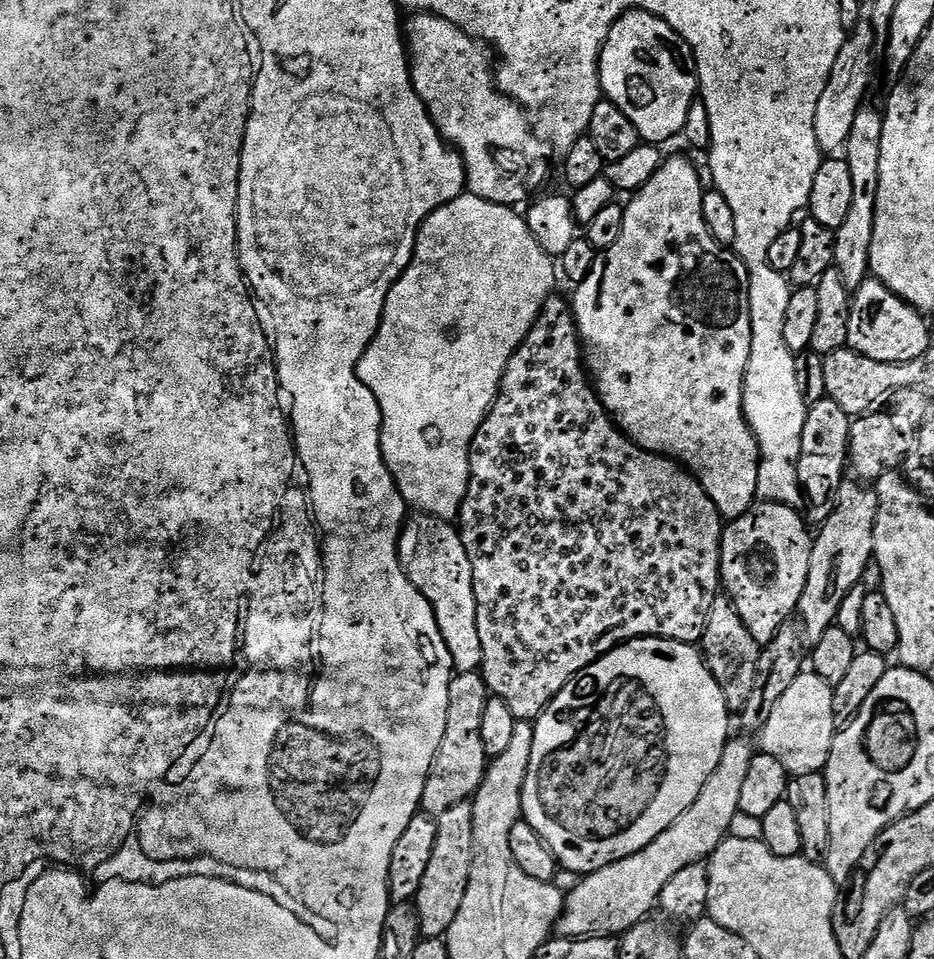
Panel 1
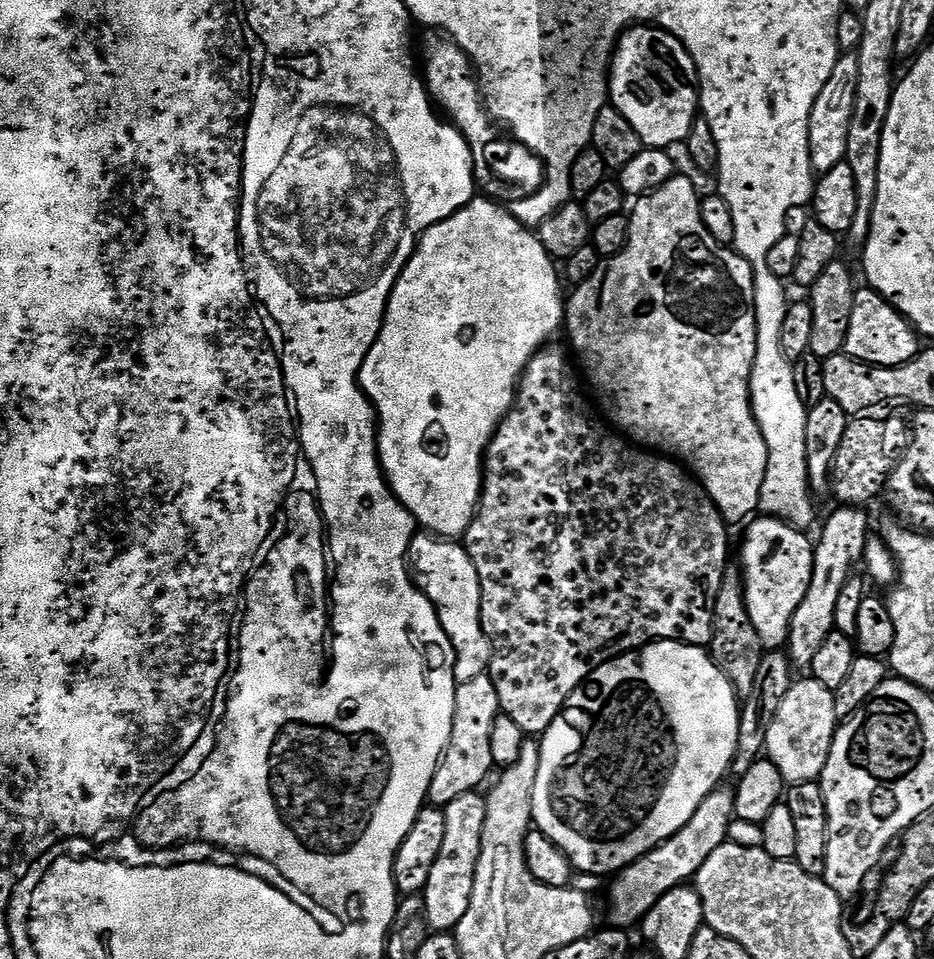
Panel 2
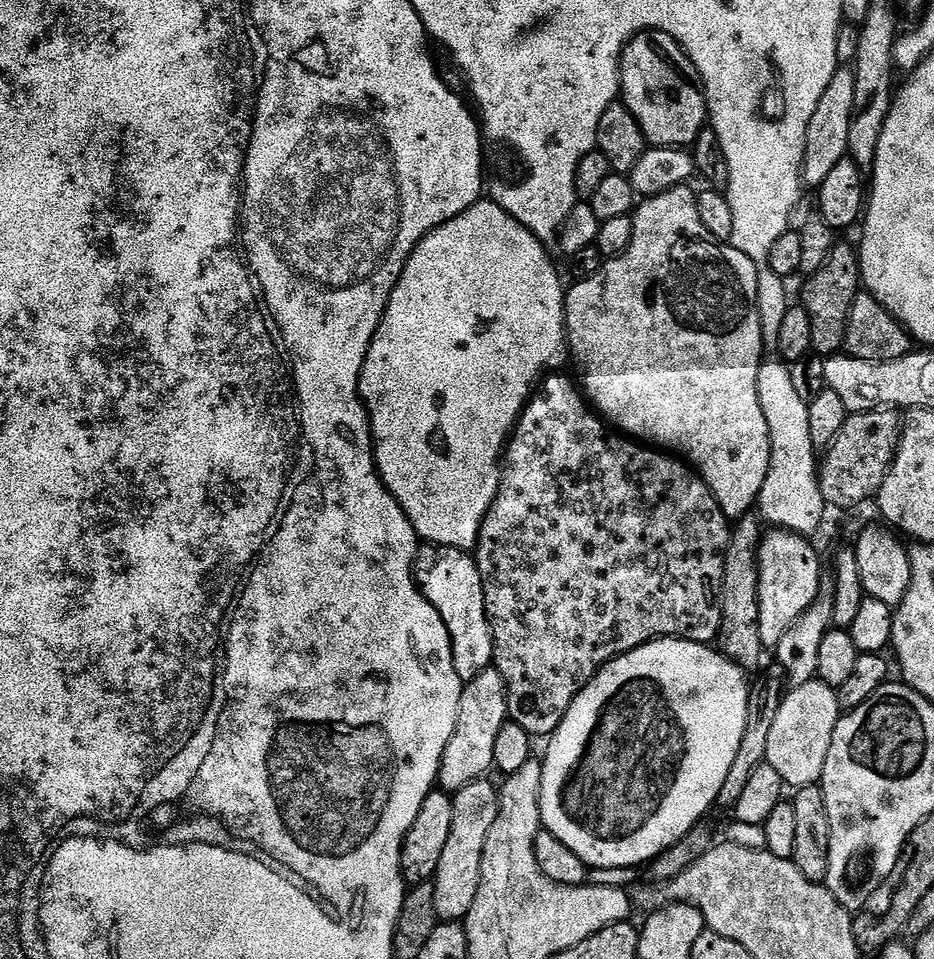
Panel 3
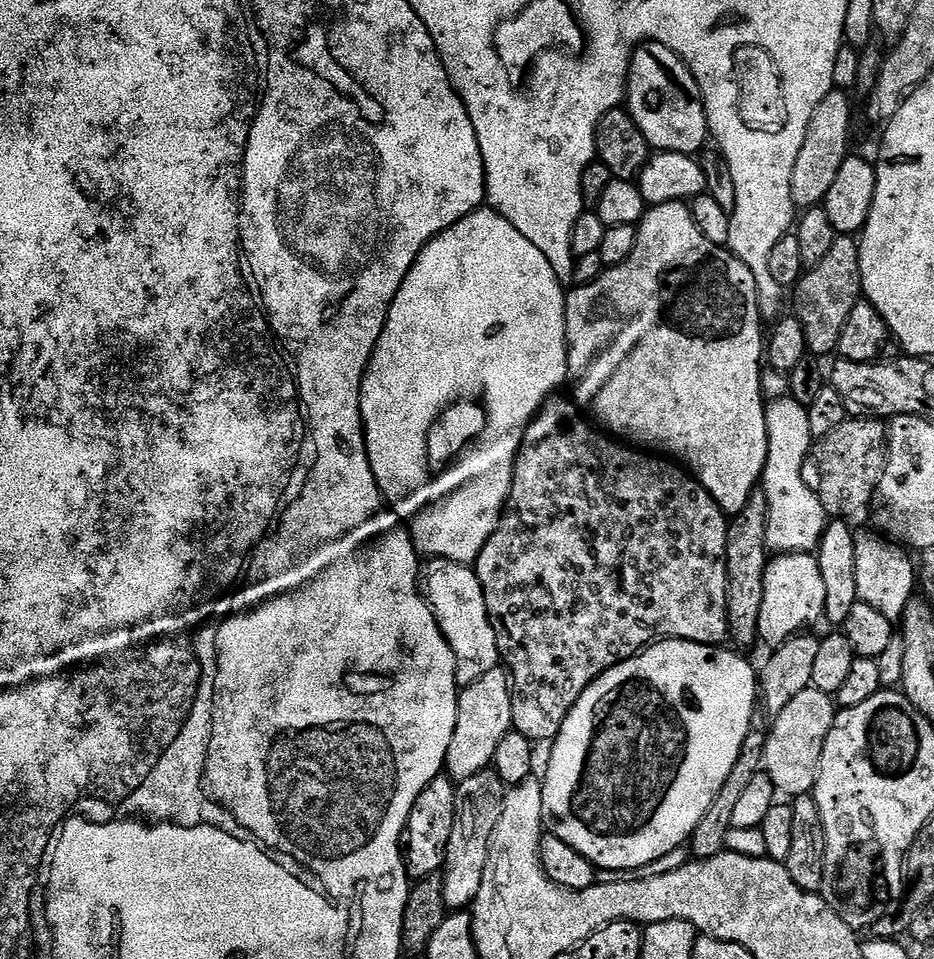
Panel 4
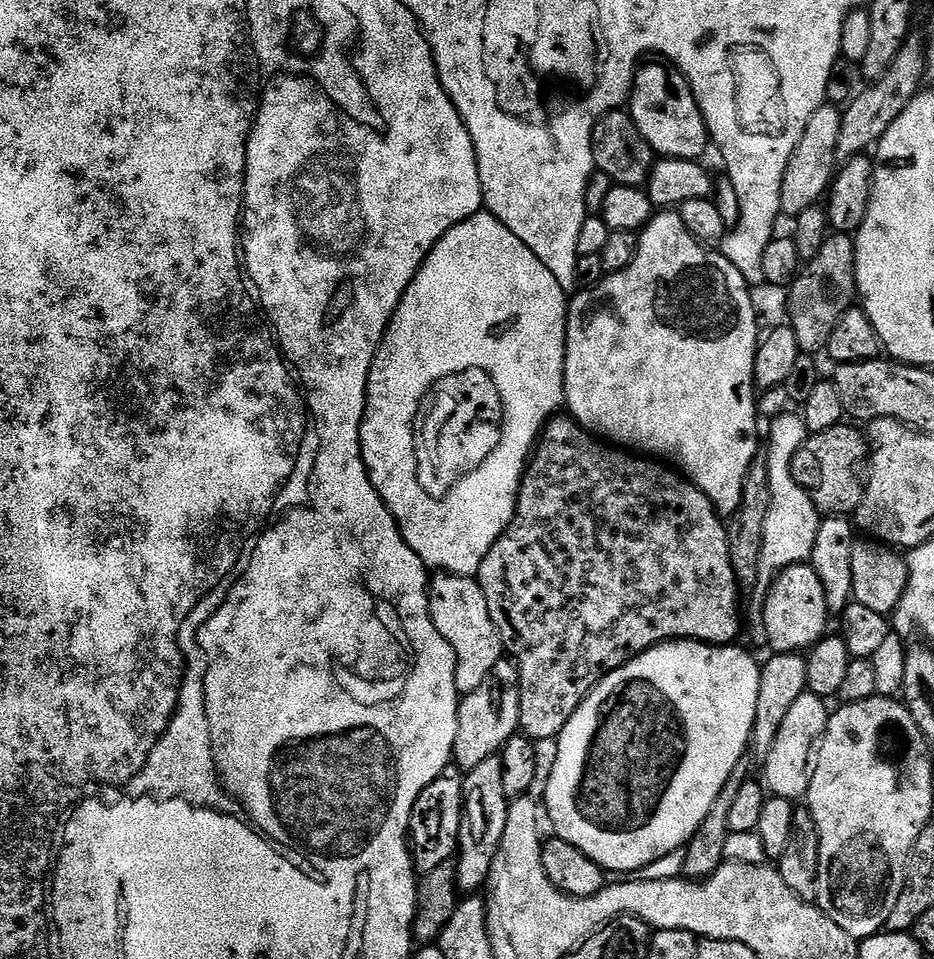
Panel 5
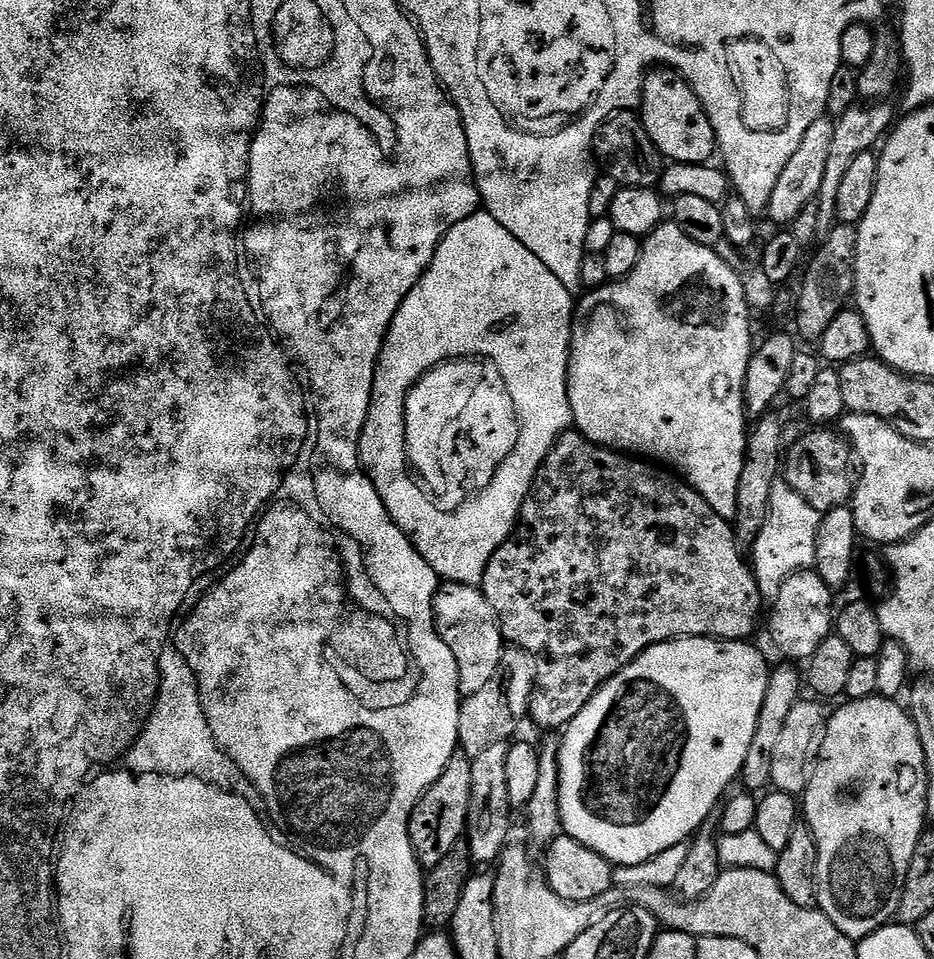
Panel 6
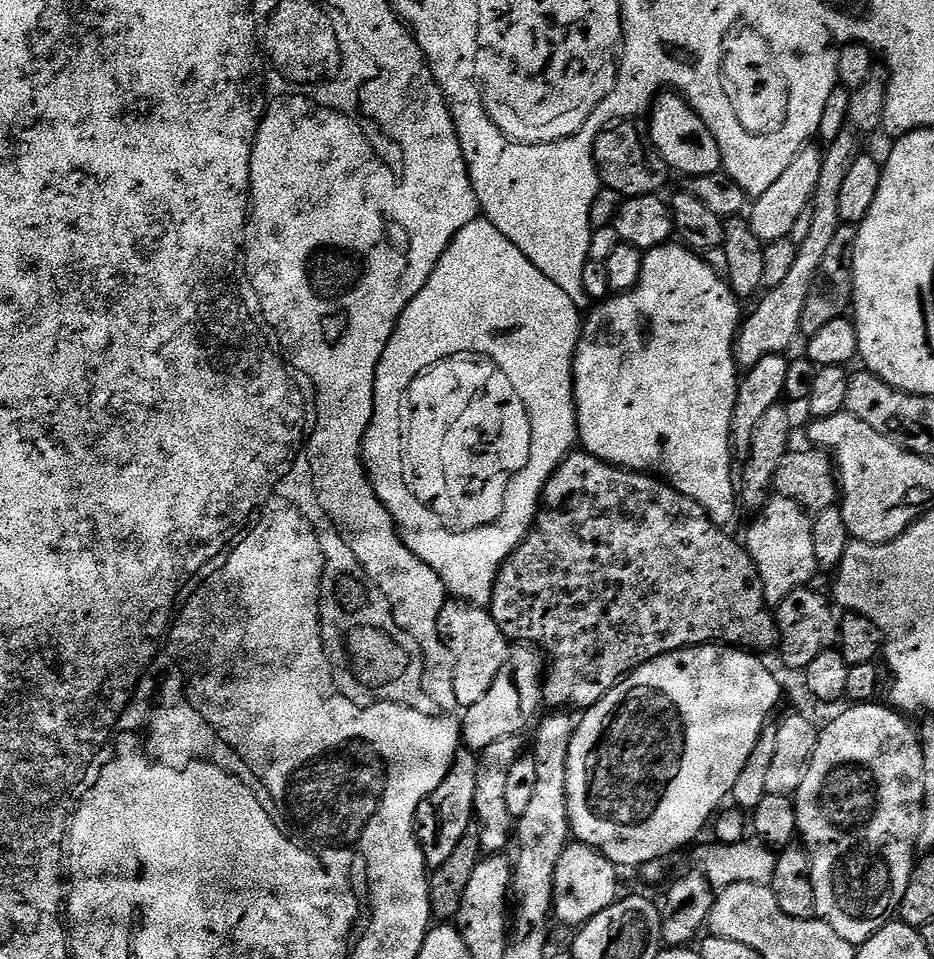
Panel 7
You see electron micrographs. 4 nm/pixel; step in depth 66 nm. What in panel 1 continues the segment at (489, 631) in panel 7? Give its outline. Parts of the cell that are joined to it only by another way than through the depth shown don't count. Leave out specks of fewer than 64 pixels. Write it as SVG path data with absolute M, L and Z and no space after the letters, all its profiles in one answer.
M425 512L409 515L400 532L400 565L406 578L424 595L426 602L434 610L434 618L438 622L438 630L446 642L446 650L450 650L452 666L456 672L480 672L482 658L482 641L478 638L478 614L474 598L474 570L470 570L470 558L466 554L466 546L462 546L459 527L437 516L428 516Z

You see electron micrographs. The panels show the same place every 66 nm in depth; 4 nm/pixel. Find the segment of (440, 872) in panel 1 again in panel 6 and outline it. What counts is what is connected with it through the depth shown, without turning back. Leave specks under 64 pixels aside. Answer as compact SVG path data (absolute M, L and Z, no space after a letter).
M507 743L495 744L482 750L482 754L471 757L470 770L470 806L468 807L468 827L466 843L472 855L473 865L495 865L500 859L502 850L510 843L508 831L512 828L514 809L510 794L506 794L506 754Z

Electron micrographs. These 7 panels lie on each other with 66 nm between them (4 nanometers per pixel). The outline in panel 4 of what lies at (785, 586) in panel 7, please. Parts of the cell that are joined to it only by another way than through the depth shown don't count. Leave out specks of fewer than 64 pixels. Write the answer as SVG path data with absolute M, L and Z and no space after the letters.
M784 394L781 400L767 401L766 430L768 431L768 457L762 477L762 490L766 494L767 544L771 551L812 552L819 547L828 517L817 491L808 486L804 478L804 463L809 463L814 437L810 430L807 407Z

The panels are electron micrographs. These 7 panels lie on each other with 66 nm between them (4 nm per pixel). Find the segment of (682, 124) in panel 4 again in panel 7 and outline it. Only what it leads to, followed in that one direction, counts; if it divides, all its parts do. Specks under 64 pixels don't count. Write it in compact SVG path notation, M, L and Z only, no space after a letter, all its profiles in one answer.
M672 90L661 91L652 102L648 118L646 131L673 173L681 172L684 178L691 178L721 171L720 147L714 134L710 134L706 122L683 96Z

